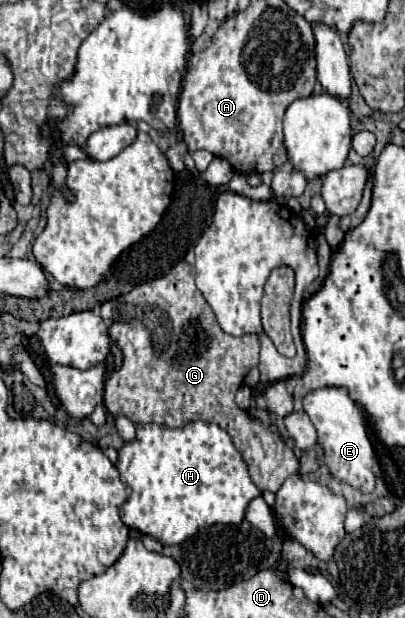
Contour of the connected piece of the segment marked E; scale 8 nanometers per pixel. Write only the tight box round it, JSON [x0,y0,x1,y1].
[302,387,374,493]

